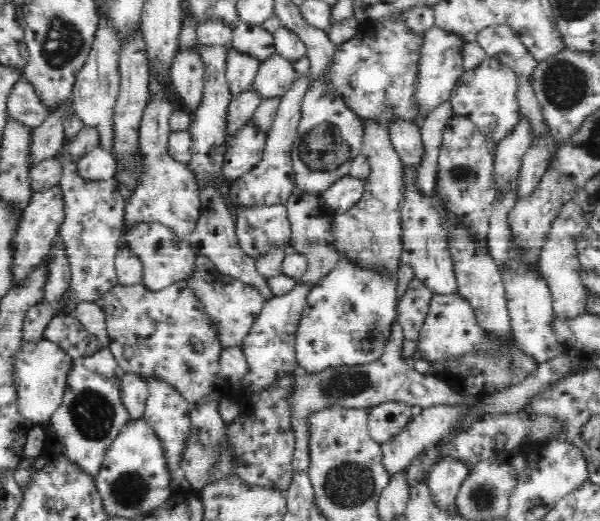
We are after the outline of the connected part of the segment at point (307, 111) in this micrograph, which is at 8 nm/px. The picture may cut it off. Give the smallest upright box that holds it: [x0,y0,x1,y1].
[291,83,364,192]

